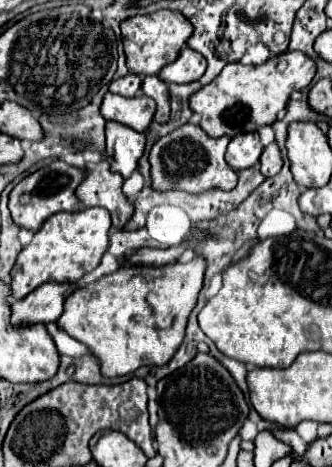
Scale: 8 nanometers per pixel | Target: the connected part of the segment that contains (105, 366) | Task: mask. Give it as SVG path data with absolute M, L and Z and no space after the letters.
M196 256L190 262L174 262L162 268L118 268L114 274L102 276L100 280L72 292L72 296L68 296L64 302L64 314L58 318L58 326L64 328L64 332L74 340L88 346L88 350L100 362L100 372L106 378L130 374L140 366L164 366L184 340L188 316L196 306L198 294L202 290L204 266L204 260Z

